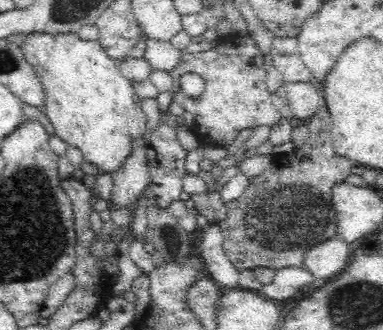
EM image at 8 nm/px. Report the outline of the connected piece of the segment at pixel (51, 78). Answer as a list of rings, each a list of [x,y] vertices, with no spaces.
[[[34,33],[28,35],[20,47],[43,84],[46,95],[43,112],[53,124],[54,134],[68,147],[80,150],[83,162],[92,164],[98,170],[98,175],[114,175],[125,166],[135,151],[148,146],[145,143],[148,118],[142,111],[142,99],[135,93],[131,80],[120,72],[118,62],[110,60],[101,51],[98,41],[80,39],[75,33]]]

